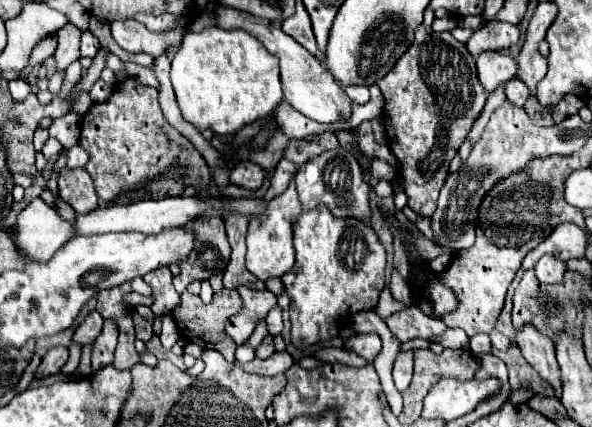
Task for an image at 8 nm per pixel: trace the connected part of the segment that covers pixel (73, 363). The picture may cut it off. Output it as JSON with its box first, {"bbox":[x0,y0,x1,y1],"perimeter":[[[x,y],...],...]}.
{"bbox":[63,343,82,374],"perimeter":[[[71,343],[69,346],[69,360],[67,360],[67,364],[63,366],[63,374],[73,374],[80,362],[82,348],[79,344]]]}

